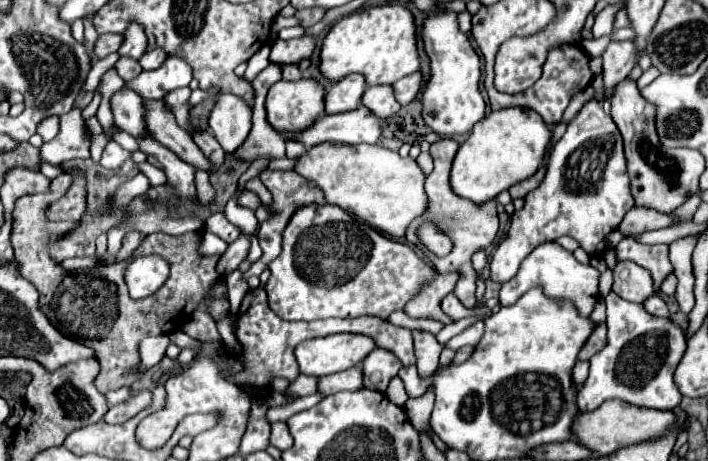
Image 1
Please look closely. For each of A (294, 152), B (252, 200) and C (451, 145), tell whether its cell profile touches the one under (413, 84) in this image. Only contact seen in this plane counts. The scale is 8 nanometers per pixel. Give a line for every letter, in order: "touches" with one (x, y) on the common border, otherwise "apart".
A: apart
B: apart
C: apart

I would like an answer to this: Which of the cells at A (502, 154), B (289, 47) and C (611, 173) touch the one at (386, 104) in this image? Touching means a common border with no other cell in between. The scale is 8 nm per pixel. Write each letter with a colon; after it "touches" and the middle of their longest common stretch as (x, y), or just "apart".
A: apart
B: apart
C: apart

